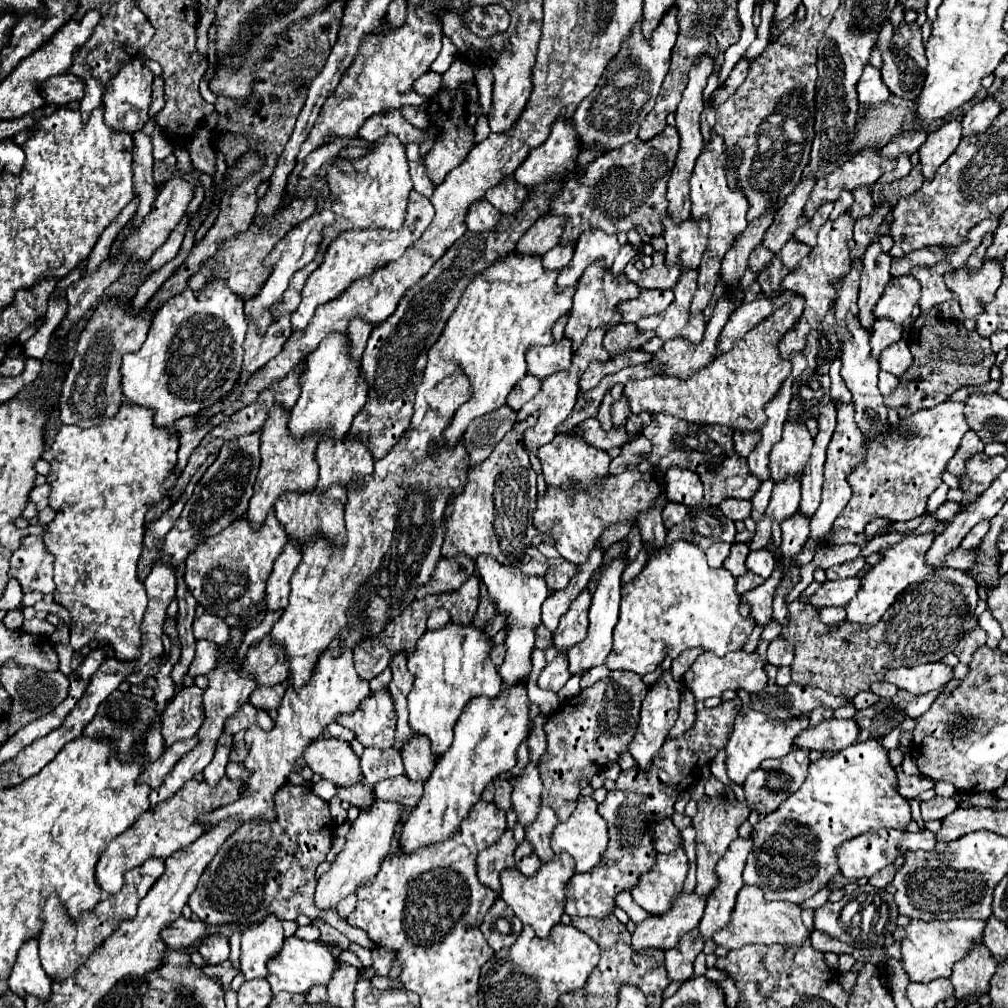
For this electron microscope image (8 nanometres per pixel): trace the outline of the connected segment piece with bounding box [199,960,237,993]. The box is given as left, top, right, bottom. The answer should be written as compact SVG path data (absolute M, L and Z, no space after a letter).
M230 960L222 963L222 965L213 966L207 964L205 966L199 967L199 969L209 977L221 978L224 993L226 993L231 988L231 982L237 974L237 970Z

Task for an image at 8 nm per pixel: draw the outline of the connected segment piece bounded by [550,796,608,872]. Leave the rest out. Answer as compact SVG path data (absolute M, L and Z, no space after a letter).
M580 796L578 806L568 818L568 822L562 822L554 828L550 842L552 848L564 848L564 852L572 856L572 860L576 862L576 872L588 872L602 858L606 844L608 844L608 830L604 818L598 814L598 804L592 798L584 798L584 796Z

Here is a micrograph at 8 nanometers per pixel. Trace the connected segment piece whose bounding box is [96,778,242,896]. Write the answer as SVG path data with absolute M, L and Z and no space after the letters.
M222 778L222 782L218 786L208 786L206 782L190 780L170 800L158 804L160 808L144 812L136 824L132 824L124 834L120 834L116 840L112 840L108 844L108 848L104 850L104 854L100 856L100 860L96 864L96 882L98 882L100 890L104 892L104 896L120 892L120 888L124 884L124 872L144 864L148 858L166 860L174 852L192 844L204 832L204 828L200 824L196 824L196 818L200 814L208 814L220 806L232 804L240 796L240 788L242 788L240 782L228 780L228 778Z

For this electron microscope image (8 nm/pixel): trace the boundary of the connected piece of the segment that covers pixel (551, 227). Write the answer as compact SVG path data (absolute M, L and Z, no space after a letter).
M540 216L540 220L536 220L536 224L518 240L514 252L518 256L544 256L558 244L556 240L560 238L562 224L564 220L560 220L558 216Z

